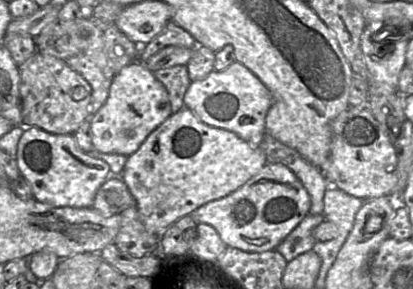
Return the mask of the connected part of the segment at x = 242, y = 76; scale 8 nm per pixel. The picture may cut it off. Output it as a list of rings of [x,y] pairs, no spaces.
[[[237,61],[222,72],[214,70],[206,78],[191,82],[184,97],[184,107],[193,111],[206,125],[231,131],[252,146],[261,147],[266,136],[266,115],[271,106],[270,91],[254,73]]]

